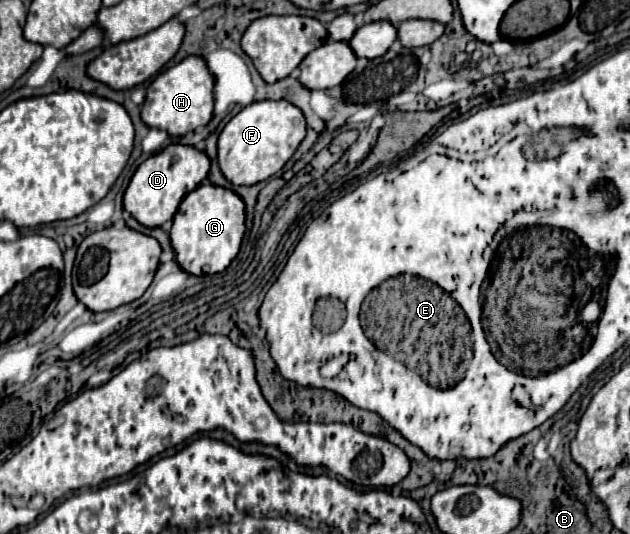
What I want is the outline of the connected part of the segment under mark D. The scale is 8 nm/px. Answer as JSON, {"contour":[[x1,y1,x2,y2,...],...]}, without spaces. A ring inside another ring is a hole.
{"contour":[[169,145,139,165,125,191,125,209,145,227,169,225,185,195,207,179,209,169,211,161,203,151,197,151,191,145]]}

